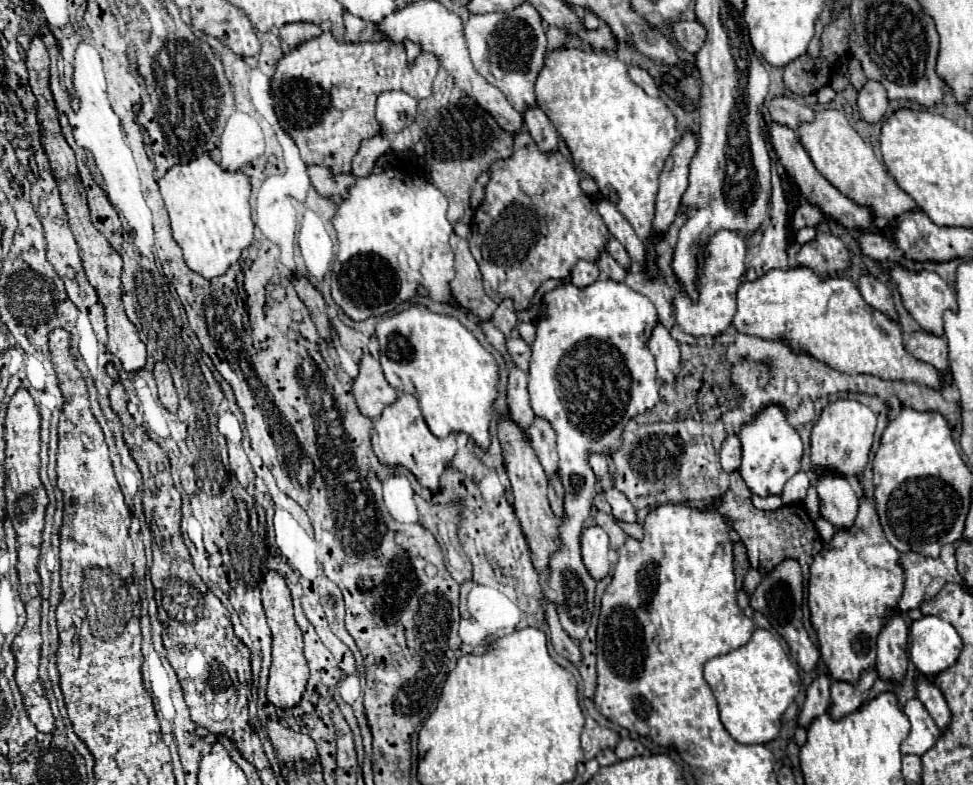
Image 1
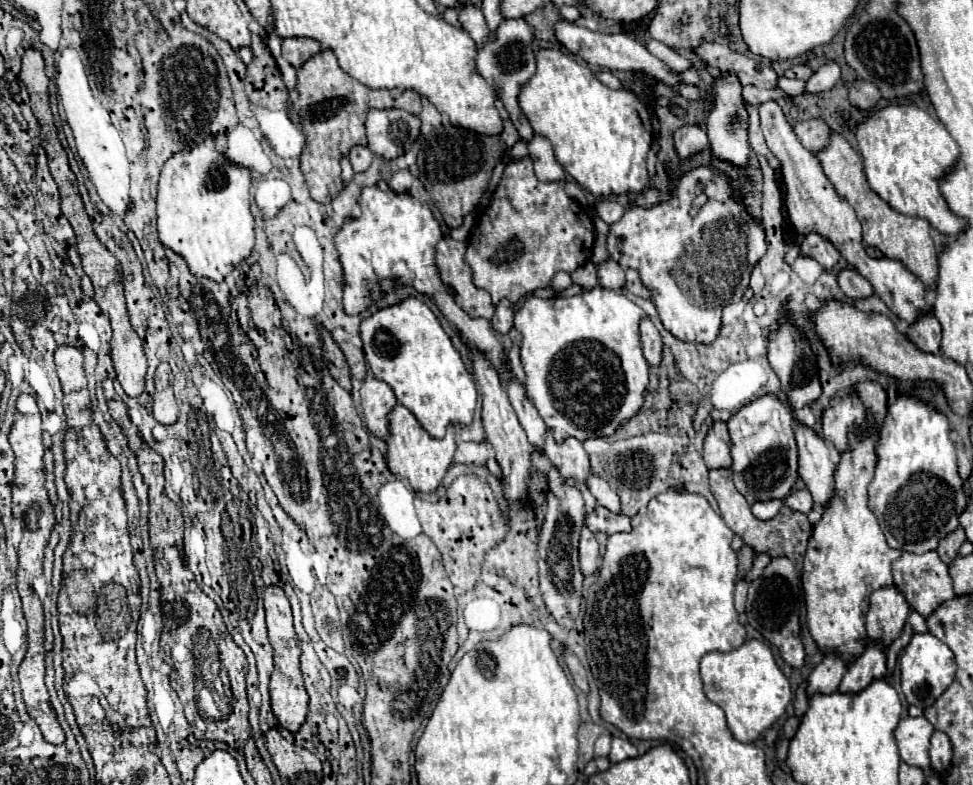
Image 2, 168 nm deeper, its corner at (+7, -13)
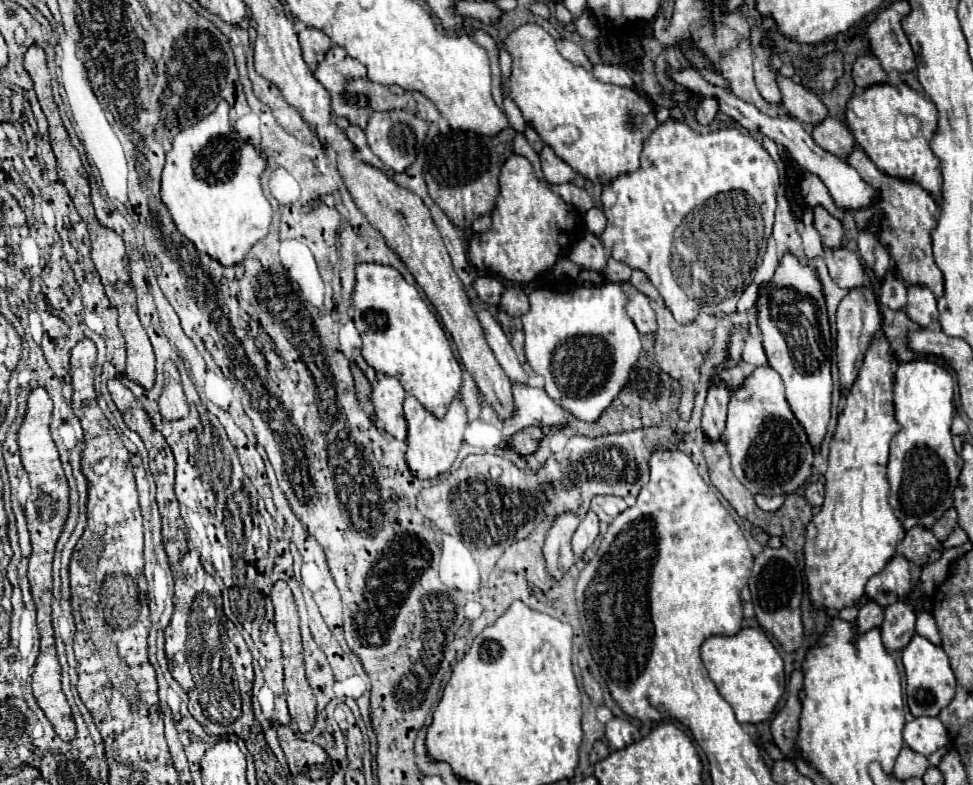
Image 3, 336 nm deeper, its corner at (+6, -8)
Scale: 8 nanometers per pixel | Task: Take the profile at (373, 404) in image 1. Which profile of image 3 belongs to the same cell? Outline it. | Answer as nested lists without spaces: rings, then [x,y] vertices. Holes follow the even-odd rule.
[[[377,374],[377,380],[373,382],[373,390],[371,390],[375,416],[379,418],[383,430],[395,436],[397,440],[405,440],[407,436],[403,398],[405,398],[405,390],[397,378]]]

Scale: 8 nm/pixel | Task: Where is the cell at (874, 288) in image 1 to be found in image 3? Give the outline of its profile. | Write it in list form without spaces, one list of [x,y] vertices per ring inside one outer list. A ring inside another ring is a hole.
[[[835,248],[835,250],[825,250],[823,258],[827,262],[829,276],[833,278],[833,282],[837,286],[841,286],[845,290],[865,286],[867,276],[865,276],[865,270],[863,270],[857,254],[853,254],[847,248]]]

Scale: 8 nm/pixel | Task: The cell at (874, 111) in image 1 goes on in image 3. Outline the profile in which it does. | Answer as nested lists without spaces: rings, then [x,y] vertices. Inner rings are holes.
[[[861,56],[853,64],[853,82],[859,90],[865,90],[873,84],[887,84],[889,78],[875,56]]]

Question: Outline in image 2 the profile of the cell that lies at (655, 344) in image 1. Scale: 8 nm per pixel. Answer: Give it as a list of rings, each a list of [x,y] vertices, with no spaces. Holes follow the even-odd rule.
[[[644,317],[640,321],[640,339],[642,339],[642,349],[644,349],[644,357],[650,365],[658,365],[660,357],[662,357],[662,337],[658,333],[658,329],[654,327],[654,323]]]

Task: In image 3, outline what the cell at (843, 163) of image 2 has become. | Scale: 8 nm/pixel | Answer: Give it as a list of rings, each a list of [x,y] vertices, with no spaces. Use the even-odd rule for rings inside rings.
[[[853,148],[853,152],[845,158],[849,166],[853,166],[861,178],[877,190],[877,198],[873,204],[861,208],[861,210],[847,210],[847,216],[855,222],[857,230],[869,230],[875,218],[879,218],[879,232],[875,232],[877,240],[889,250],[897,270],[901,272],[901,278],[909,282],[911,286],[925,286],[929,288],[937,298],[943,294],[943,274],[935,266],[933,252],[931,252],[931,232],[937,226],[939,218],[939,206],[933,202],[933,198],[917,184],[905,182],[899,178],[885,176],[877,170],[877,166],[867,158],[867,154],[861,148]]]

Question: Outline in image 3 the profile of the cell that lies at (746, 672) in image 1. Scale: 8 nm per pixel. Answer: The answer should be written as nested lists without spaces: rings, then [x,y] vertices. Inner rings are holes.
[[[743,628],[735,636],[711,636],[701,646],[701,660],[719,694],[735,710],[737,722],[759,724],[773,716],[777,702],[785,694],[783,660],[763,630]]]

